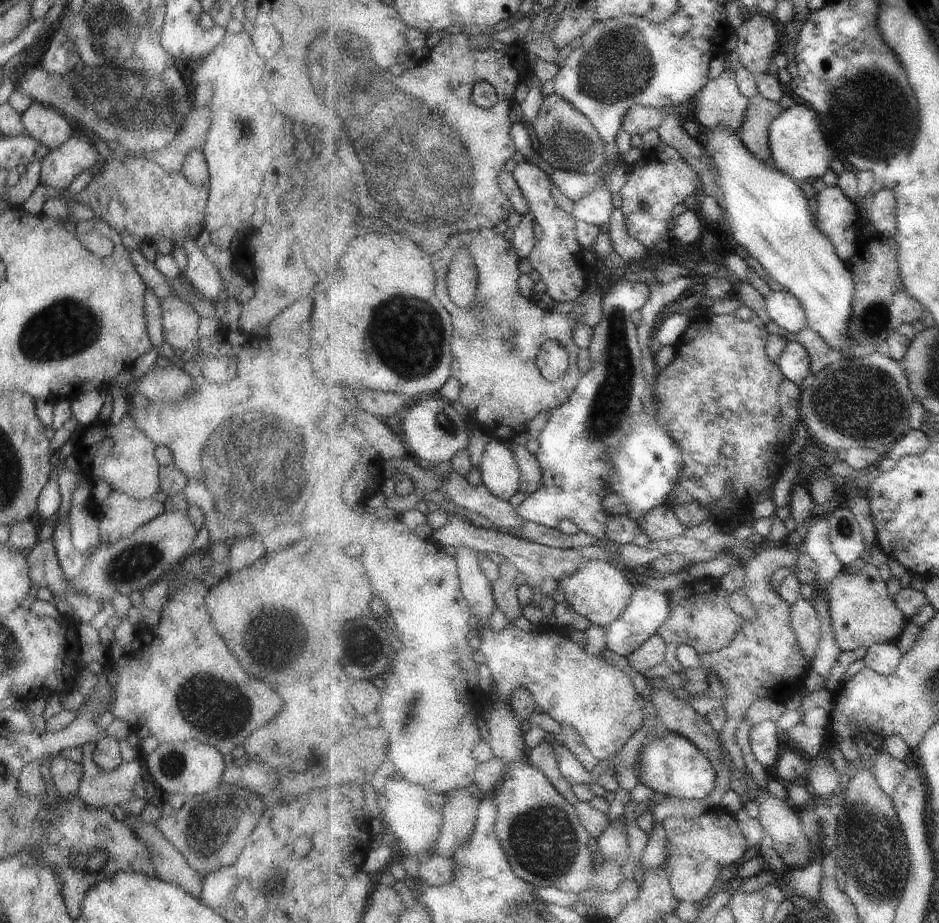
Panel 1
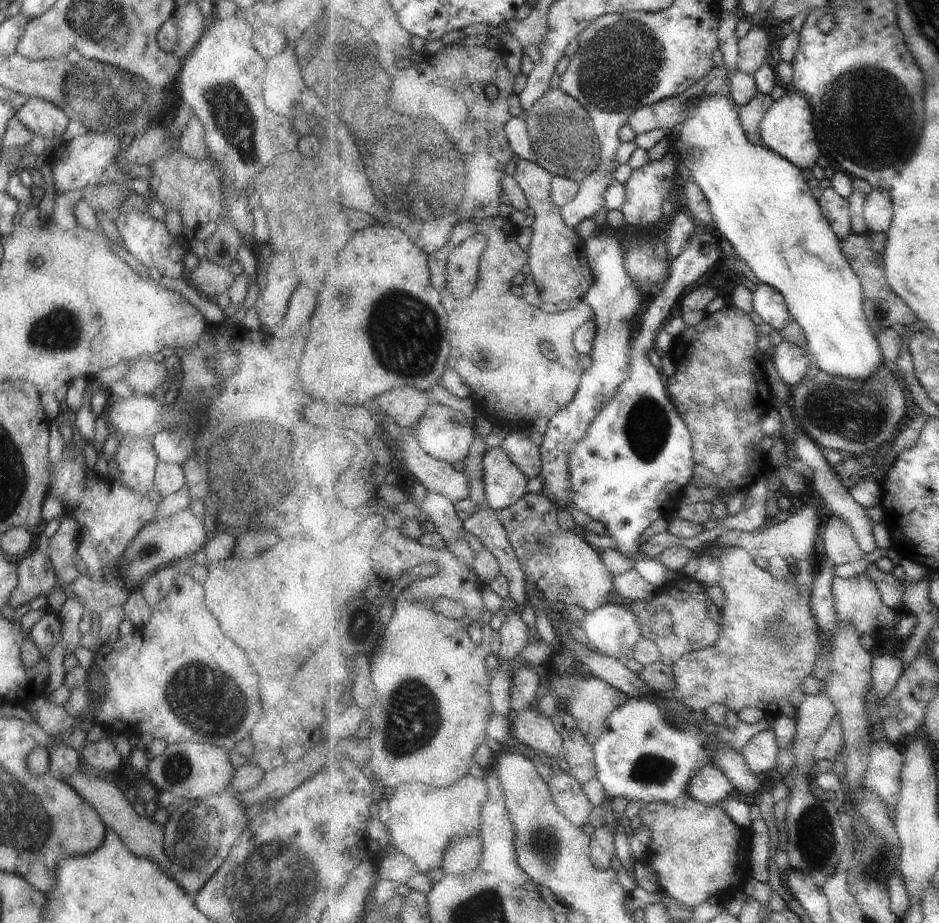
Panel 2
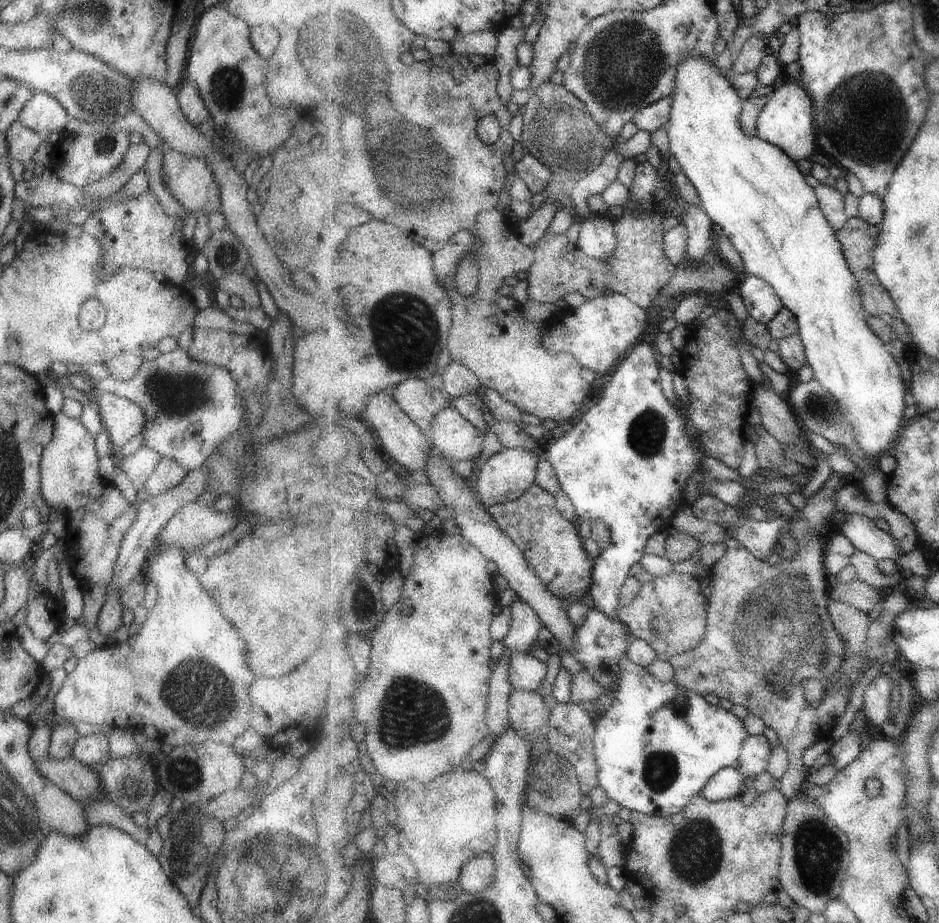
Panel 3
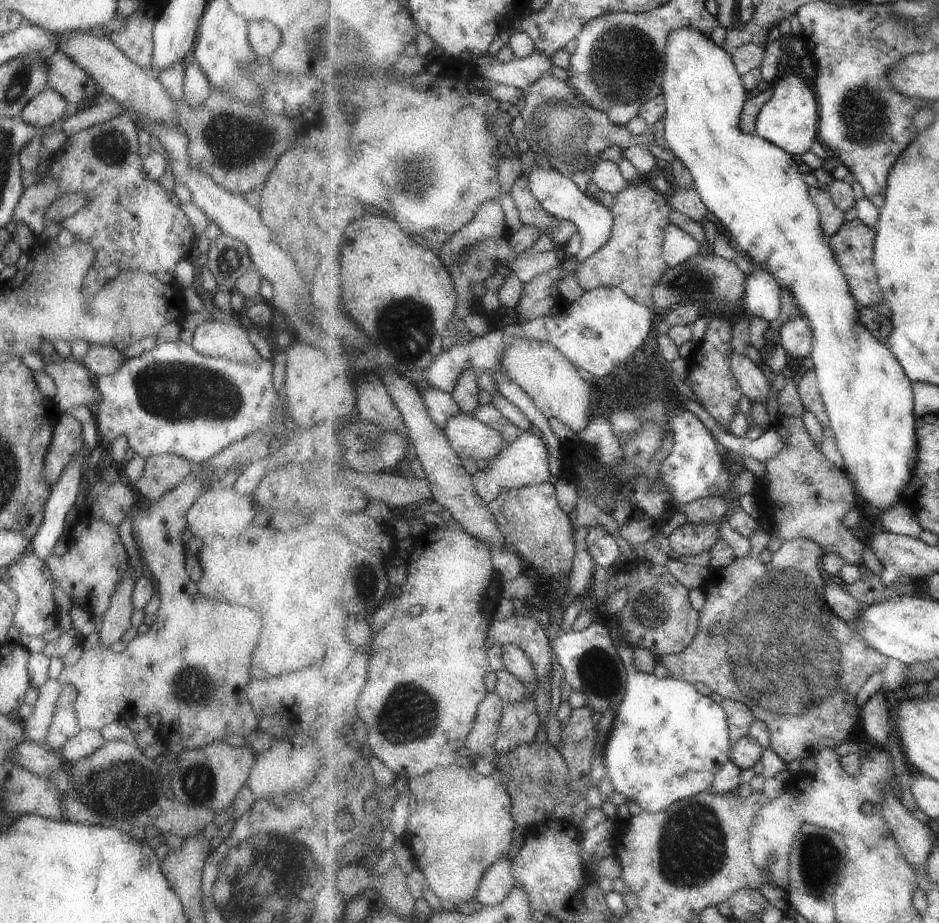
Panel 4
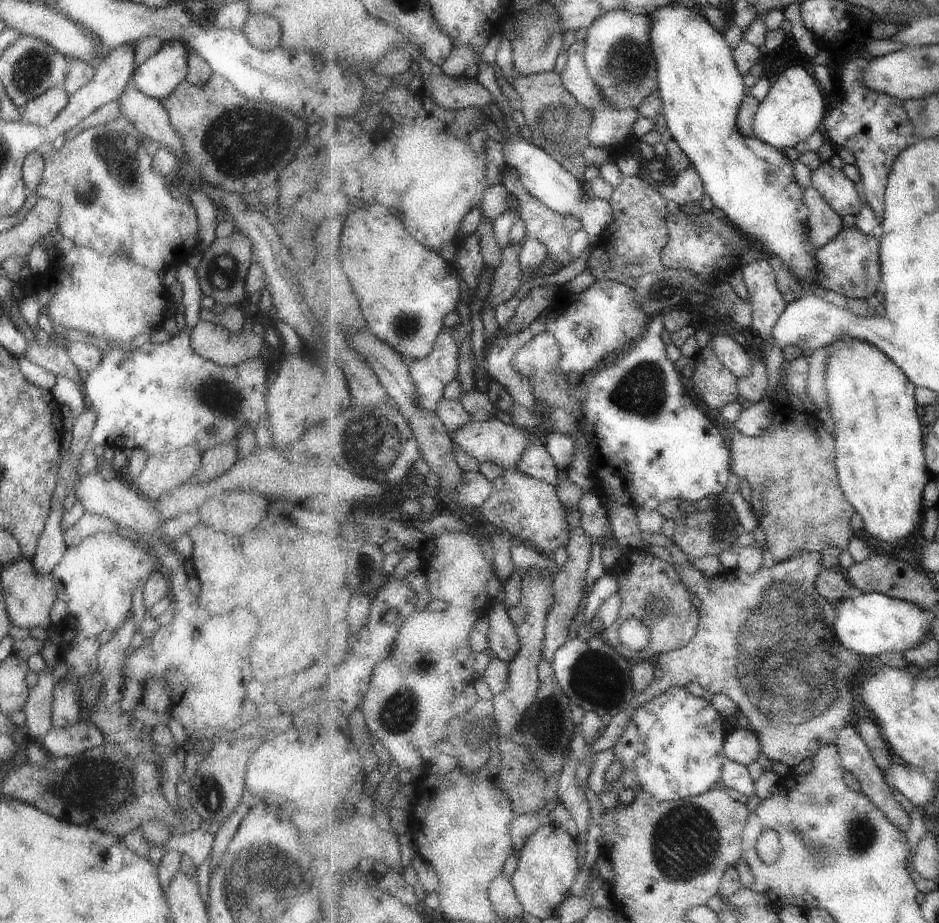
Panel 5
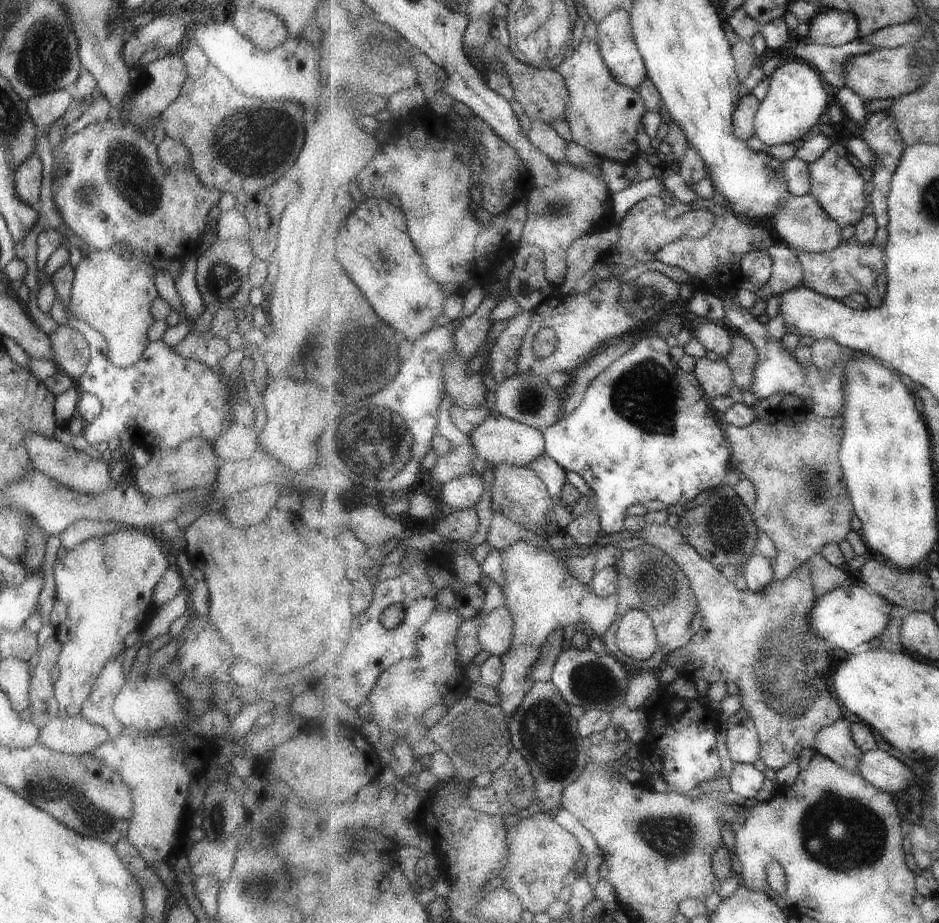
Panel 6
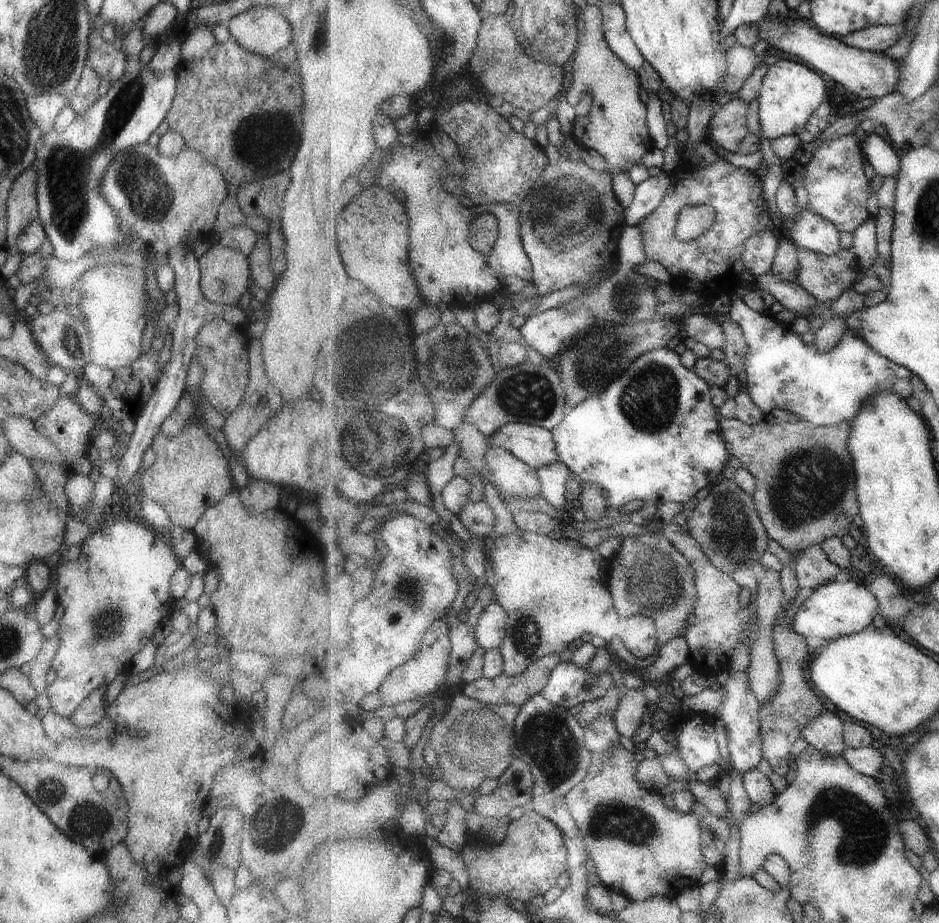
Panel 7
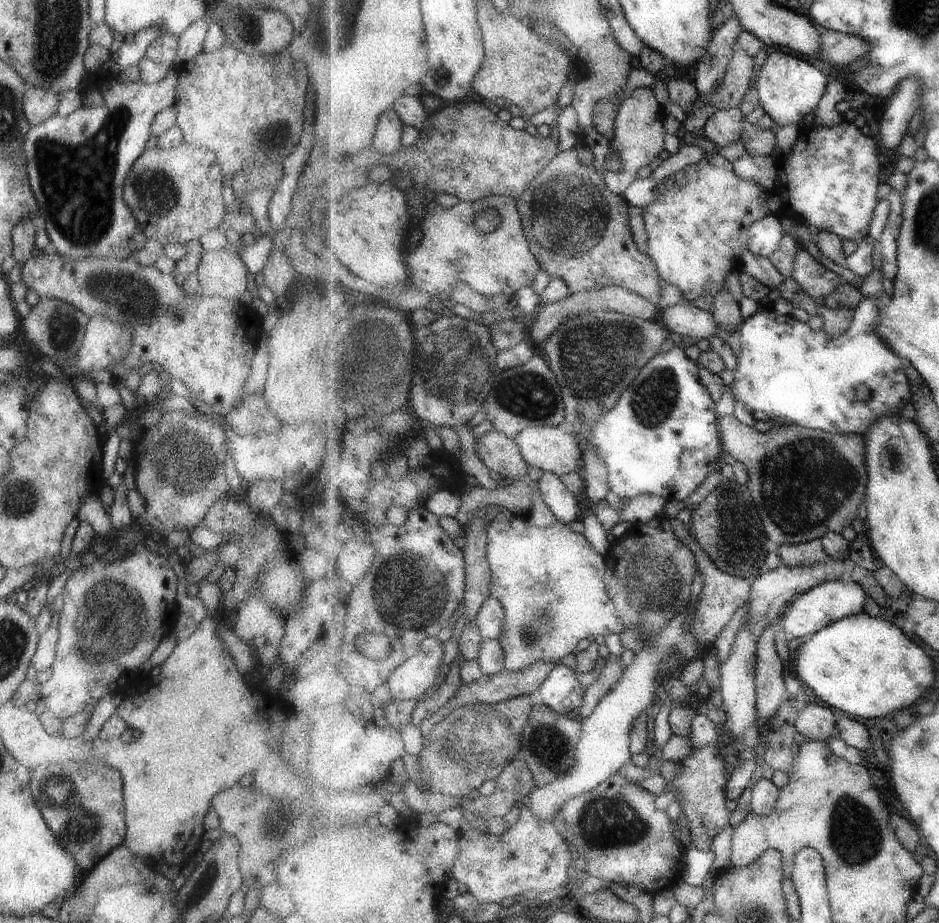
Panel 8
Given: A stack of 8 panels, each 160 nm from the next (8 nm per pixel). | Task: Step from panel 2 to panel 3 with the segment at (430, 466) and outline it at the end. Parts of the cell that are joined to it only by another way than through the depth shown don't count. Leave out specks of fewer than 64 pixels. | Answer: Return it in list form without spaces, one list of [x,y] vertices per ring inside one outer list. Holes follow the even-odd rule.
[[[389,390],[370,396],[368,407],[357,419],[363,420],[373,435],[381,440],[381,446],[389,457],[410,472],[415,470],[427,472],[434,452],[428,432],[424,432],[417,422],[399,407],[399,403],[389,394]]]

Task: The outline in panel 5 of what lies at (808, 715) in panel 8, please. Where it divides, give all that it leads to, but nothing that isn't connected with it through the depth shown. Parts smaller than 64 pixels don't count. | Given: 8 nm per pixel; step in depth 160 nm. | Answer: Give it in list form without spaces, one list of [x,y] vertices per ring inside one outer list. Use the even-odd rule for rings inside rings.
[[[849,725],[843,728],[839,732],[839,738],[835,742],[835,746],[838,748],[838,752],[841,755],[843,766],[846,768],[846,772],[852,773],[858,782],[861,784],[861,791],[870,797],[871,802],[879,809],[889,820],[902,830],[907,832],[909,826],[911,826],[911,818],[907,810],[899,804],[899,800],[893,796],[893,789],[886,781],[884,772],[879,768],[872,750],[867,746],[865,740],[854,725]]]

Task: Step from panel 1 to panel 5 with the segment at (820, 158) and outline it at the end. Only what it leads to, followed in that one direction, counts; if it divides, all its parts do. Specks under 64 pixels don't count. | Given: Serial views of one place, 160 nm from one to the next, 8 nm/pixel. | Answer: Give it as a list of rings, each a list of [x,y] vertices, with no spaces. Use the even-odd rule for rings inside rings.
[[[789,66],[776,74],[776,77],[777,80],[771,83],[770,91],[755,116],[755,138],[777,149],[795,149],[799,142],[806,142],[818,132],[817,128],[827,116],[827,102],[814,75],[809,74],[803,66]]]

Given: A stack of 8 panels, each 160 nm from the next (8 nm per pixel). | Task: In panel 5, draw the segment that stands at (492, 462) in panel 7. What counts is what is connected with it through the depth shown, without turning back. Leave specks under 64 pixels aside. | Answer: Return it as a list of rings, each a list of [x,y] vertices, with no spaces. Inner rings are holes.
[[[505,469],[492,484],[491,497],[479,509],[480,523],[494,529],[507,530],[516,537],[517,542],[549,557],[561,546],[568,547],[571,527],[567,522],[566,507],[559,499],[557,487],[516,469]]]

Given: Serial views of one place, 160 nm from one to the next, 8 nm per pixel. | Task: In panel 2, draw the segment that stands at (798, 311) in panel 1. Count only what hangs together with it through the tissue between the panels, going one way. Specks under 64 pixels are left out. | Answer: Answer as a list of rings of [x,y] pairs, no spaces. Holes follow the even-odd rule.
[[[760,282],[756,287],[754,309],[763,322],[779,331],[793,320],[783,293],[765,283]]]

